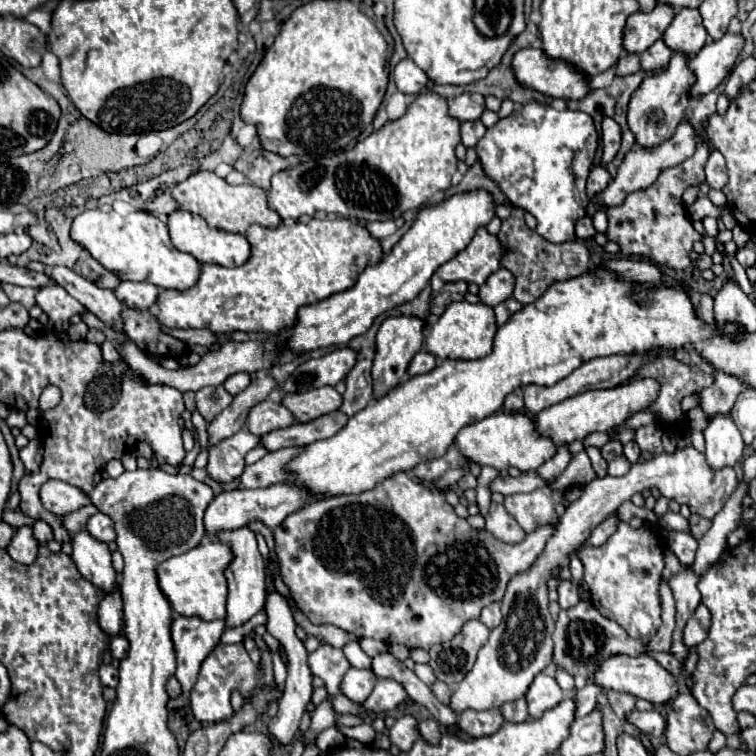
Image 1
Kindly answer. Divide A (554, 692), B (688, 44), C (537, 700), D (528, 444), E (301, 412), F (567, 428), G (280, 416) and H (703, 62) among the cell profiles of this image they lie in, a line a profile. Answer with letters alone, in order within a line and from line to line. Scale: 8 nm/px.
A C
B
D
E
F
G
H

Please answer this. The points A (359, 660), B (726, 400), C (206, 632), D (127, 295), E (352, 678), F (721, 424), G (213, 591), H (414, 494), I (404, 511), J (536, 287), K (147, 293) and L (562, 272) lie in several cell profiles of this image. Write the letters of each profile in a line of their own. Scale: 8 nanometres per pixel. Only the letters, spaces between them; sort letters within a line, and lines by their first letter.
A
B
C
D K
E
F
G
H I
J L

